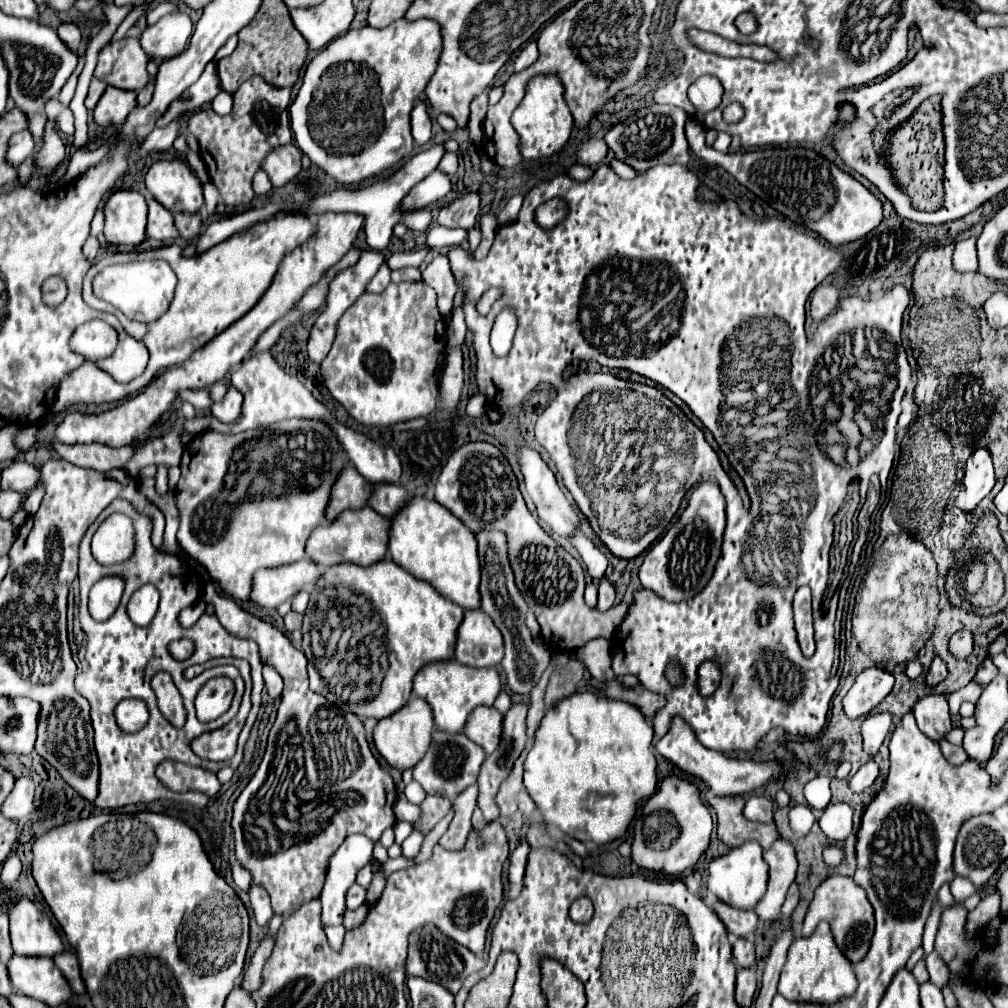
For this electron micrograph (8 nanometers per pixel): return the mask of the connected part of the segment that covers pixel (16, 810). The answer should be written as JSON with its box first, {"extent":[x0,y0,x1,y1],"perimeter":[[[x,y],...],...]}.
{"extent":[3,778,35,822],"perimeter":[[[17,778],[13,792],[3,804],[3,814],[7,818],[17,818],[25,822],[35,810],[35,786],[31,778]]]}

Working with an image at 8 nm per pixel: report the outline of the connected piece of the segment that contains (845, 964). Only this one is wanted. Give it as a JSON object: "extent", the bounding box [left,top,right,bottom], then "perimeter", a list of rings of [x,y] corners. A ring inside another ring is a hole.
{"extent":[777,922,857,1006],"perimeter":[[[821,922],[809,938],[797,938],[793,942],[779,978],[777,992],[781,996],[791,1002],[813,1002],[821,1006],[831,1006],[847,996],[853,996],[855,990],[857,978],[853,972],[853,964],[837,948],[827,922]]]}

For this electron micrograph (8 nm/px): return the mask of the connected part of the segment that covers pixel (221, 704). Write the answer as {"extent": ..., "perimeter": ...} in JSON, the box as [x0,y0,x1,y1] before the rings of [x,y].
{"extent":[195,678,235,722],"perimeter":[[[211,678],[205,686],[197,692],[195,708],[197,718],[201,722],[211,722],[225,714],[231,706],[231,698],[235,694],[235,686],[229,678]]]}

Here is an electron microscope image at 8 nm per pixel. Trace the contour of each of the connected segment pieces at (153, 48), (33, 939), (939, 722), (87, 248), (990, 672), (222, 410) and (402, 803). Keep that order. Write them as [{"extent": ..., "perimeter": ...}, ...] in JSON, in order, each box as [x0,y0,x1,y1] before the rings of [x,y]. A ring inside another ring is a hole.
[{"extent":[139,12,191,58],"perimeter":[[[175,12],[159,18],[153,26],[147,26],[139,42],[149,58],[173,58],[187,48],[191,34],[191,18],[187,14]]]},{"extent":[9,896,65,956],"perimeter":[[[23,896],[9,906],[11,918],[11,942],[17,956],[49,956],[65,950],[59,934],[51,926],[49,918],[35,908],[35,904]]]},{"extent":[913,694,951,740],"perimeter":[[[925,694],[913,706],[913,714],[917,718],[917,726],[921,728],[921,732],[925,732],[933,740],[939,740],[947,732],[951,732],[951,714],[945,694]]]},{"extent":[83,236,101,262],"perimeter":[[[89,236],[83,247],[83,254],[88,261],[93,262],[97,257],[100,248],[101,245],[97,238]]]},{"extent":[975,658,997,686],"perimeter":[[[987,658],[987,660],[983,660],[983,664],[977,668],[977,674],[975,674],[975,682],[977,684],[981,684],[981,686],[987,686],[993,678],[997,676],[997,668],[995,668],[995,664]]]},{"extent":[211,388,243,424],"perimeter":[[[229,388],[229,392],[227,392],[227,396],[225,396],[225,400],[223,402],[215,402],[213,404],[213,408],[211,408],[211,414],[219,420],[219,422],[225,422],[225,424],[229,424],[229,422],[233,422],[233,420],[237,420],[241,415],[241,408],[243,404],[243,395],[237,388]]]},{"extent":[395,794,421,824],"perimeter":[[[399,794],[397,802],[395,802],[395,816],[399,822],[409,822],[409,824],[417,824],[421,818],[421,808],[417,804],[411,804],[405,794]]]}]

